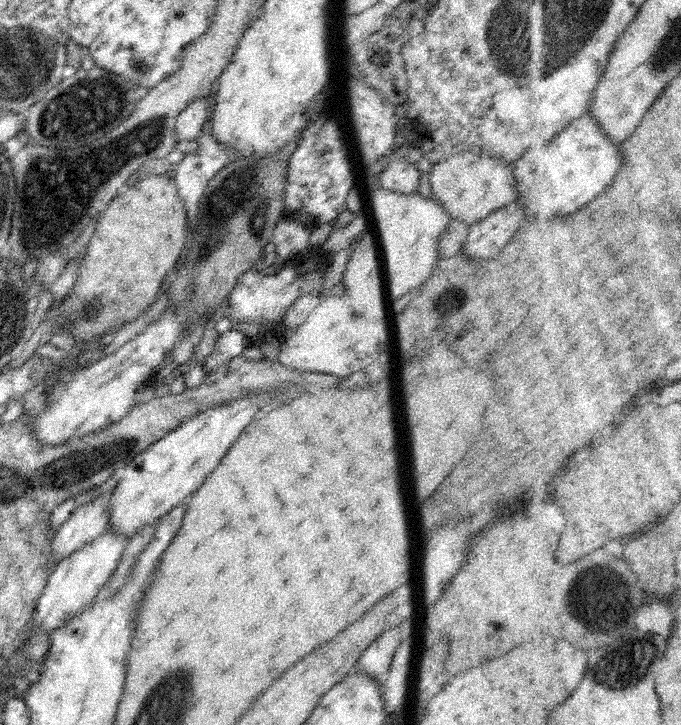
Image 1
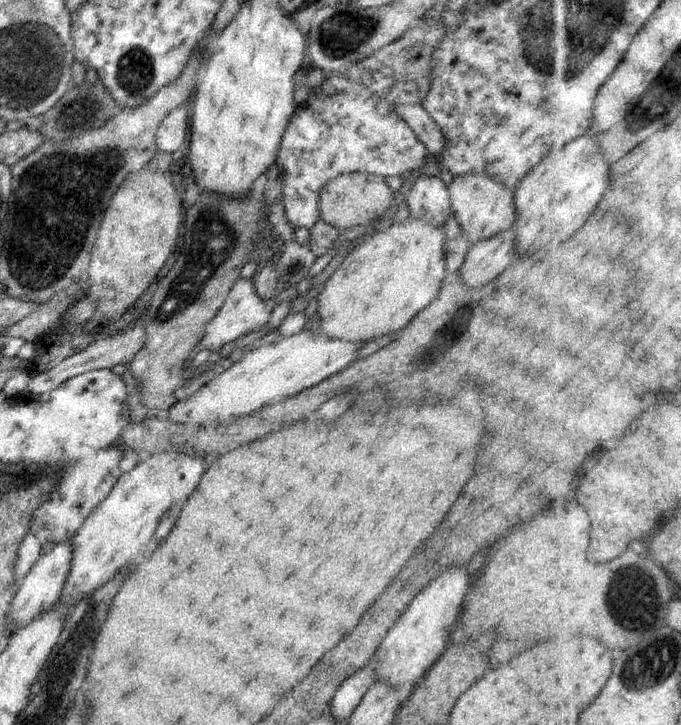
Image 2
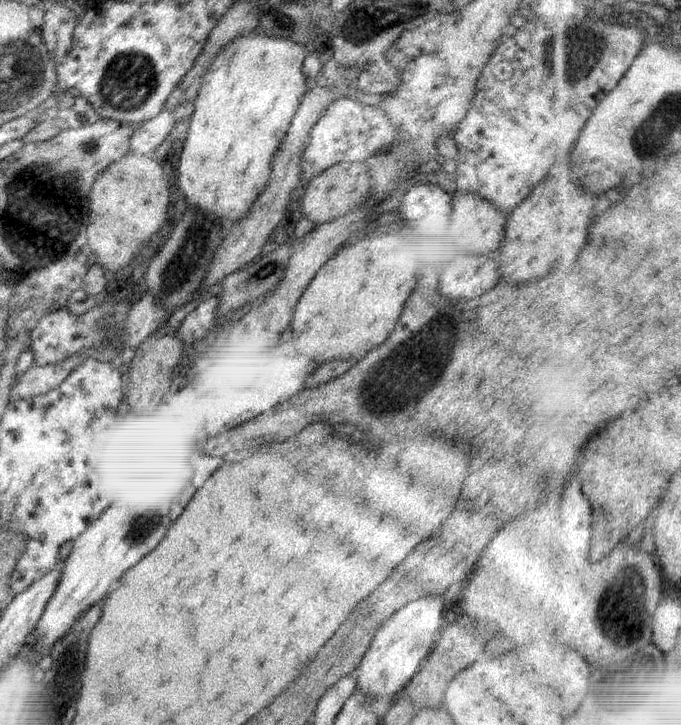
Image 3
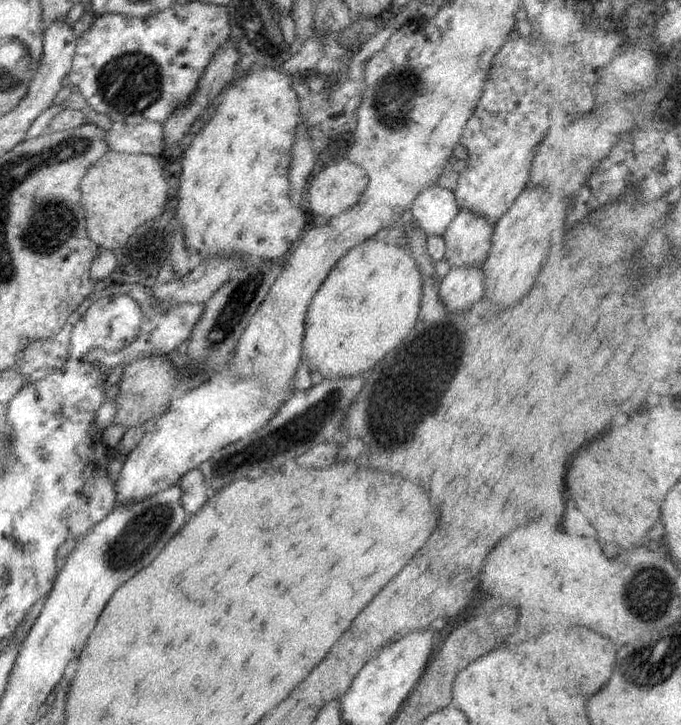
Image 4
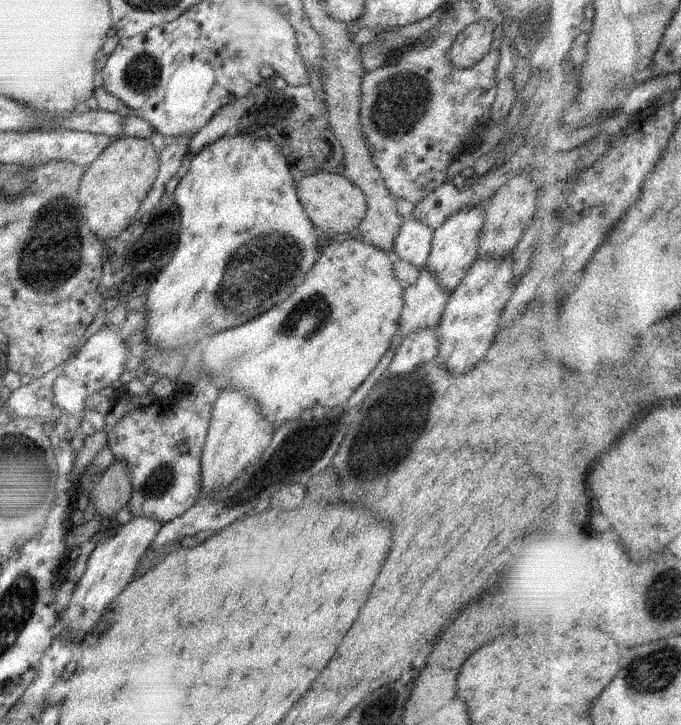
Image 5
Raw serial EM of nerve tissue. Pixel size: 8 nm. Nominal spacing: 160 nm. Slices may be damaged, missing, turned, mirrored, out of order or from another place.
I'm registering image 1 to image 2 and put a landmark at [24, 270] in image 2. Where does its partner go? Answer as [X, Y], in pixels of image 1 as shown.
[26, 254]

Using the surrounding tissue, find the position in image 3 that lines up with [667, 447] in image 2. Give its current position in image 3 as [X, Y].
[673, 422]

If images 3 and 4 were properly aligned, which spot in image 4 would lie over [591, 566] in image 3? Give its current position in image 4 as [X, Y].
[598, 566]

